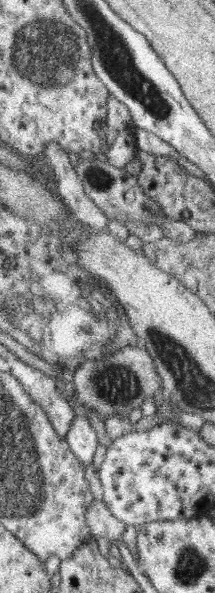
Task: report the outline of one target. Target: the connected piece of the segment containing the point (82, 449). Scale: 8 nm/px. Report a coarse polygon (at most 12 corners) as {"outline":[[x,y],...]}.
{"outline":[[75,415],[65,440],[83,468],[99,443],[87,417]]}

